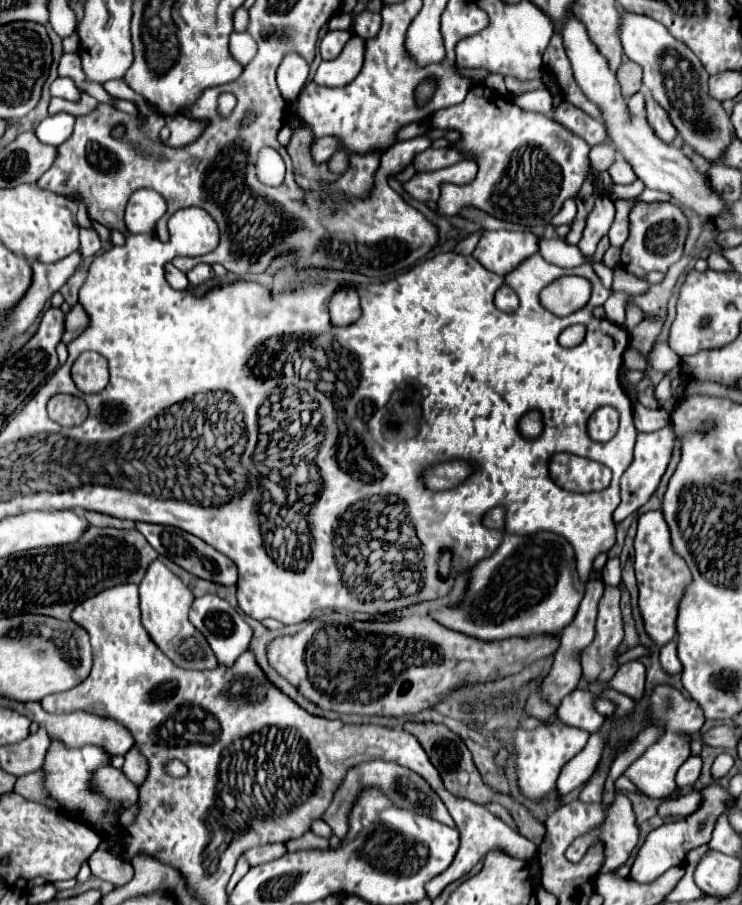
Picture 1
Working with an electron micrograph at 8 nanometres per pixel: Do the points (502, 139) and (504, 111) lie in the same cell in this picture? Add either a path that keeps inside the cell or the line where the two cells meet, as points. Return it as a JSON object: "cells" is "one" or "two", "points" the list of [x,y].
{"cells":"one","points":[[504,125]]}

